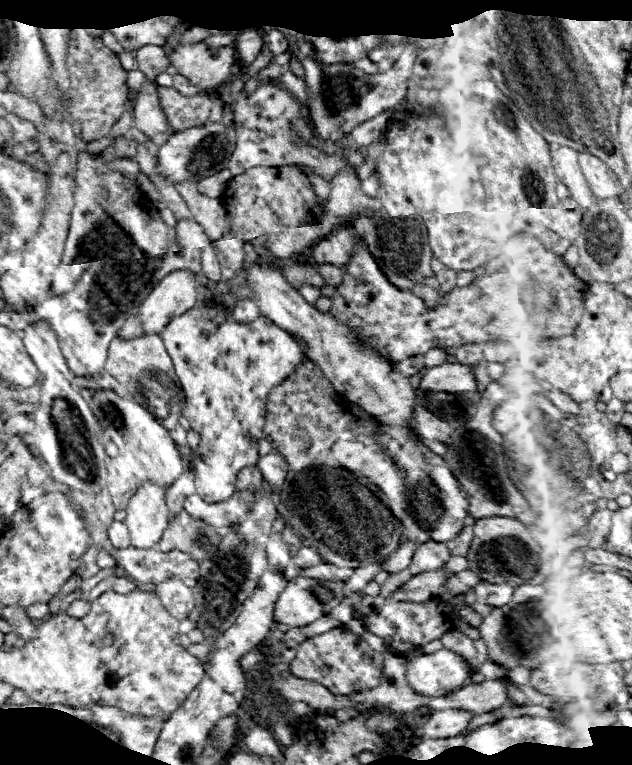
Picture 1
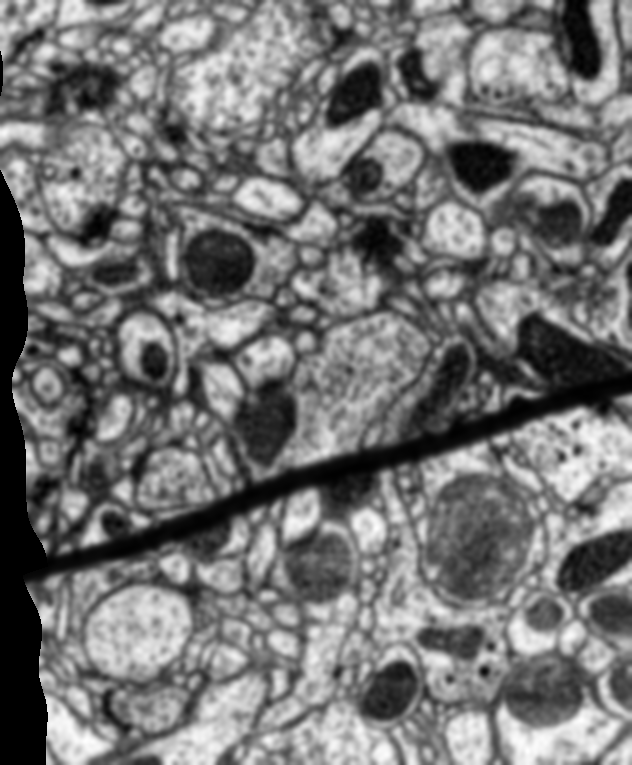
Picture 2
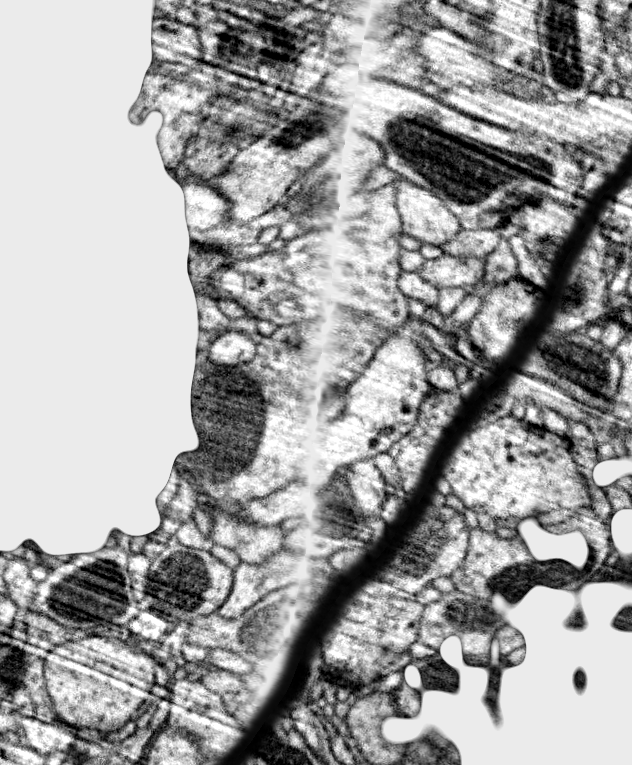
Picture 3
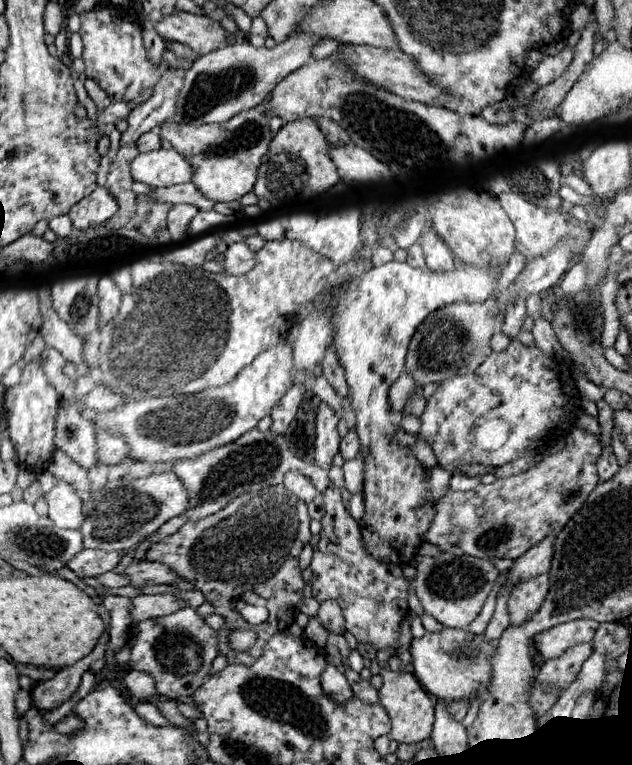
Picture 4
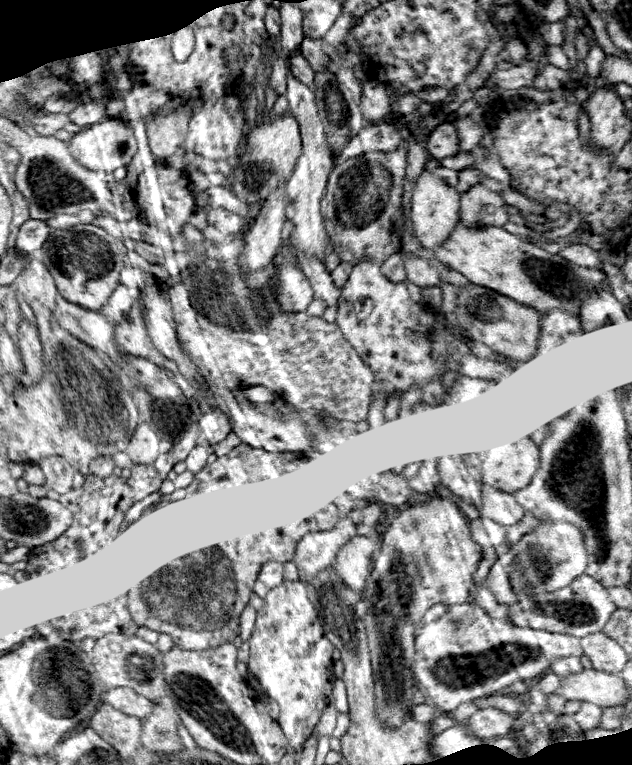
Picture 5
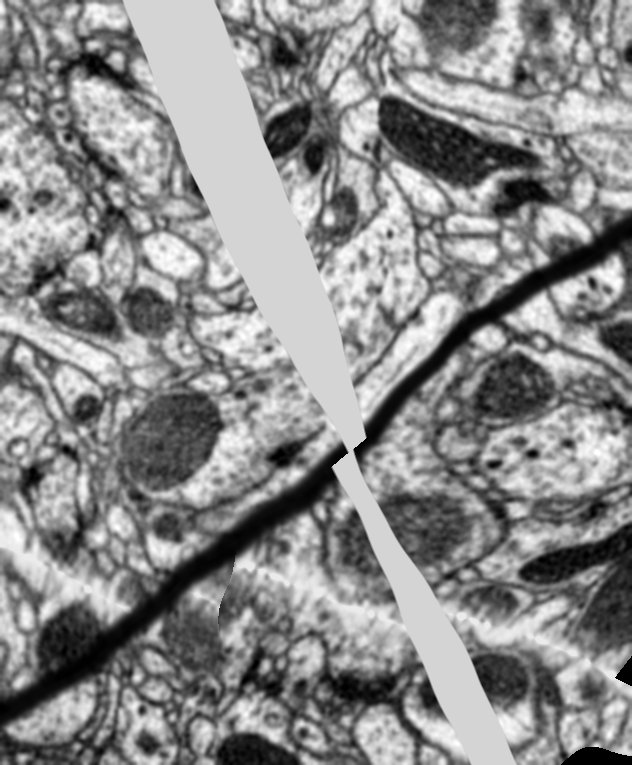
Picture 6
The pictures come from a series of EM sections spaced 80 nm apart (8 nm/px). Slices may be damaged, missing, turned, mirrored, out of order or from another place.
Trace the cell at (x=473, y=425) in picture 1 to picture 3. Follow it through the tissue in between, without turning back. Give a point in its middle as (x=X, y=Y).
(x=253, y=581)

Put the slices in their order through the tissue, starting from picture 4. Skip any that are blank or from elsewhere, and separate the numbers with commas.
4, 1, 6, 3, 5, 2

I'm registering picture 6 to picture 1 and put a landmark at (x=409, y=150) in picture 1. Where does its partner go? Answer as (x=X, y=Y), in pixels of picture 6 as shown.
(x=613, y=432)

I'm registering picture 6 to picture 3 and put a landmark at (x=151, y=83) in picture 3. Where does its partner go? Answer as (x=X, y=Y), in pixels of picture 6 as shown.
(x=130, y=107)

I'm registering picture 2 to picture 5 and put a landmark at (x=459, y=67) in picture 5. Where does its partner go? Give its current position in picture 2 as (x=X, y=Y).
(x=116, y=152)

